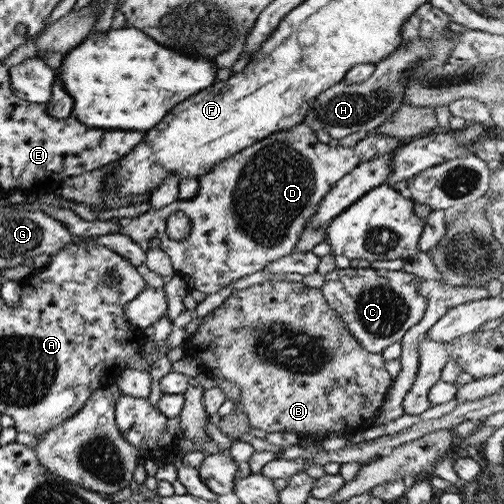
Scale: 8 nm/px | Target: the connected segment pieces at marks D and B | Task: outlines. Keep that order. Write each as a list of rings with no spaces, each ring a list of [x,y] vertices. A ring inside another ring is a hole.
[[[300,124],[274,132],[264,140],[240,150],[240,154],[218,162],[210,172],[198,178],[200,188],[194,198],[177,200],[160,209],[148,209],[138,217],[111,218],[120,223],[118,233],[134,239],[144,252],[154,248],[154,240],[158,248],[165,252],[172,261],[176,274],[188,275],[194,279],[195,289],[206,294],[218,292],[222,287],[234,280],[262,271],[270,262],[292,254],[300,240],[305,224],[317,209],[318,203],[334,186],[362,163],[362,157],[354,147],[330,146],[317,140],[317,134],[310,126]],[[182,211],[190,219],[192,228],[184,240],[172,240],[165,228],[168,218],[175,212]]]
[[[280,277],[280,280],[265,281],[262,284],[255,284],[246,289],[238,290],[237,293],[228,296],[222,305],[208,313],[198,330],[192,333],[183,344],[183,351],[186,356],[196,356],[200,358],[202,372],[211,376],[217,375],[218,378],[225,378],[239,389],[240,404],[242,409],[247,412],[249,425],[254,428],[260,428],[264,432],[296,432],[296,434],[305,436],[309,442],[323,444],[333,433],[342,436],[356,435],[358,430],[364,427],[374,425],[378,411],[382,408],[386,400],[386,392],[393,383],[392,378],[386,367],[384,367],[384,357],[382,352],[368,352],[354,336],[350,334],[344,321],[337,315],[335,310],[329,307],[328,301],[324,298],[323,291],[318,288],[312,288],[306,283],[290,282]]]

